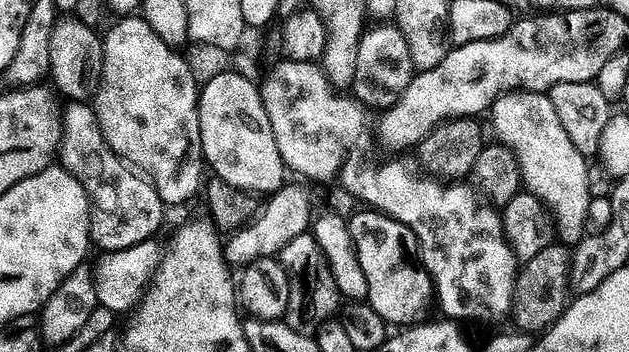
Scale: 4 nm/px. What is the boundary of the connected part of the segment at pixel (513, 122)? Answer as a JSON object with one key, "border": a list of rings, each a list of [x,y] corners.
{"border":[[[529,92],[504,93],[492,106],[489,119],[491,119],[492,127],[495,128],[496,135],[499,136],[496,137],[498,144],[509,147],[513,151],[513,155],[517,155],[522,188],[537,199],[541,199],[541,203],[555,218],[558,240],[567,247],[574,247],[588,236],[587,216],[593,200],[591,173],[587,170],[589,161],[588,158],[581,155],[581,151],[577,151],[577,147],[573,147],[573,139],[569,139],[569,135],[565,135],[565,127],[561,127],[561,119],[557,119],[557,111],[553,107],[550,96],[546,92]]]}

